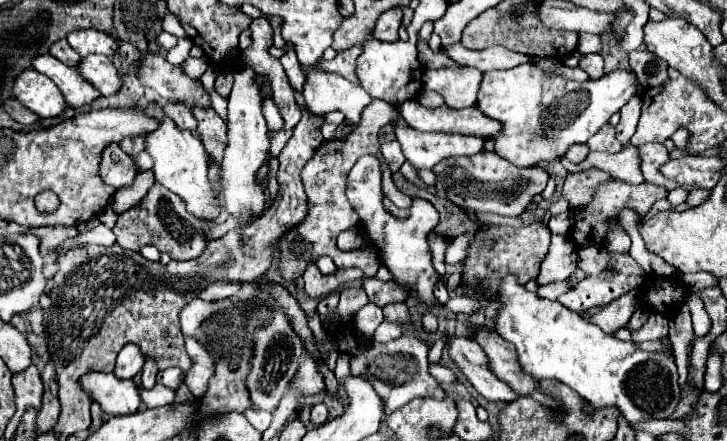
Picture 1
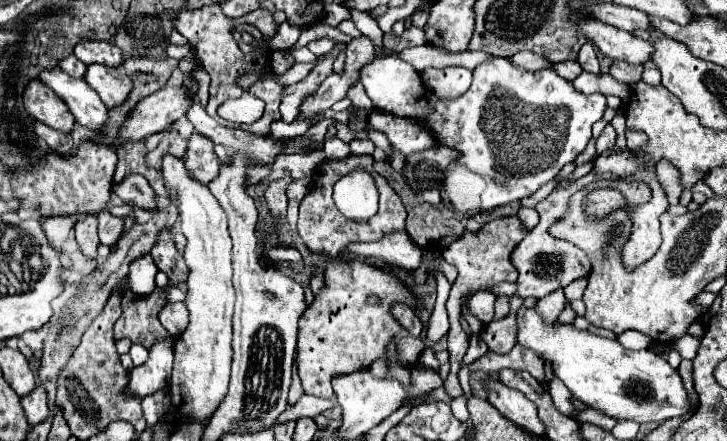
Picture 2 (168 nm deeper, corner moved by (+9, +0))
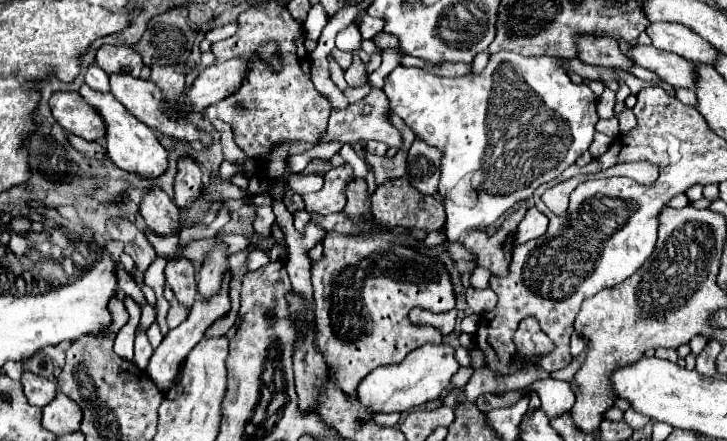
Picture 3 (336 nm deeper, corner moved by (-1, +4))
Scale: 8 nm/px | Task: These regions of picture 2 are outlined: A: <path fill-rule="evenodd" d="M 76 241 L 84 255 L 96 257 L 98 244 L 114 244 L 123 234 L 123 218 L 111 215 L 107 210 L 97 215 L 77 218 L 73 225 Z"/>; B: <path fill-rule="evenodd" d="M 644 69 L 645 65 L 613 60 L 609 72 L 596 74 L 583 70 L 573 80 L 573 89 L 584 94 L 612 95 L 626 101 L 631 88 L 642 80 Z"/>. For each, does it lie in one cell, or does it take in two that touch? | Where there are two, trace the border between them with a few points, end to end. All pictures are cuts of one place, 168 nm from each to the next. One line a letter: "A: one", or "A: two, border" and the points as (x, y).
A: two, border (96, 215), (96, 231), (98, 238), (102, 242)
B: two, border (609, 71), (617, 80), (626, 82), (631, 87)

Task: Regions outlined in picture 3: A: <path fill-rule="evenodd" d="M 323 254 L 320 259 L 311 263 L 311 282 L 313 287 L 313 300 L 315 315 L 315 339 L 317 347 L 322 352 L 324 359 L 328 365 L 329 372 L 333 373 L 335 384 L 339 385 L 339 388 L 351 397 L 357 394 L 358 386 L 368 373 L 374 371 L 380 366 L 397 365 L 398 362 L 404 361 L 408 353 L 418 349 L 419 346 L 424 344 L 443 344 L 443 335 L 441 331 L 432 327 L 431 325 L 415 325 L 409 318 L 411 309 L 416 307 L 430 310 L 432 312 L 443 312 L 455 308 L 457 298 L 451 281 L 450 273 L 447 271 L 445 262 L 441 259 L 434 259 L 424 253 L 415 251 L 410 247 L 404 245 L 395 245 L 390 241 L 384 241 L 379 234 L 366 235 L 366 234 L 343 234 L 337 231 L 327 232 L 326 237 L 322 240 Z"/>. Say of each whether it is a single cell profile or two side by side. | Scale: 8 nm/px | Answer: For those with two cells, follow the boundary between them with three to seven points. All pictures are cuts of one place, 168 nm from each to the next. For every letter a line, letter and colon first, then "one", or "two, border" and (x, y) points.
A: one

